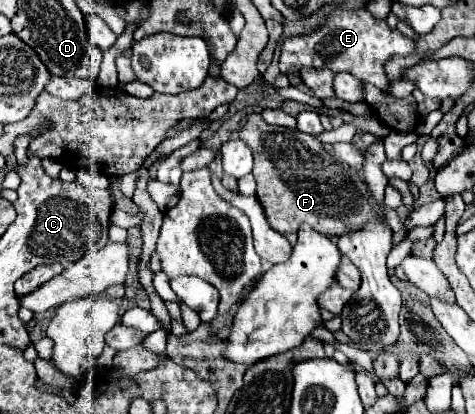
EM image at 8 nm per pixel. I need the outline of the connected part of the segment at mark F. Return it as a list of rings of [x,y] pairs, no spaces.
[[[255,117],[253,123],[249,119],[249,123],[241,127],[239,139],[253,151],[257,199],[265,209],[267,221],[275,231],[285,235],[291,245],[295,245],[297,231],[303,223],[323,235],[337,237],[345,235],[345,231],[355,231],[373,219],[367,183],[353,167],[325,151],[317,137],[297,129],[273,127],[265,123],[263,117]]]

